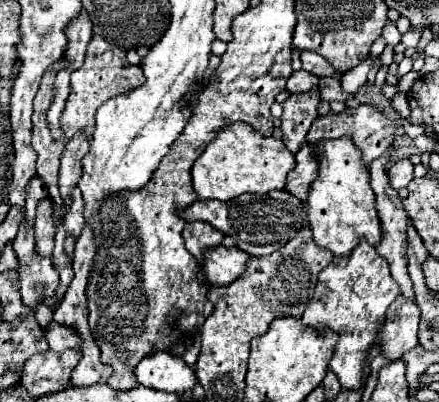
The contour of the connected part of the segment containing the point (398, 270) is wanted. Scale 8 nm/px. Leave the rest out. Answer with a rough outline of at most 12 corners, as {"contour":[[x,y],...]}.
{"contour":[[385,163],[369,165],[383,239],[379,255],[405,299],[413,299],[407,275],[407,227],[403,201],[389,185]]}

